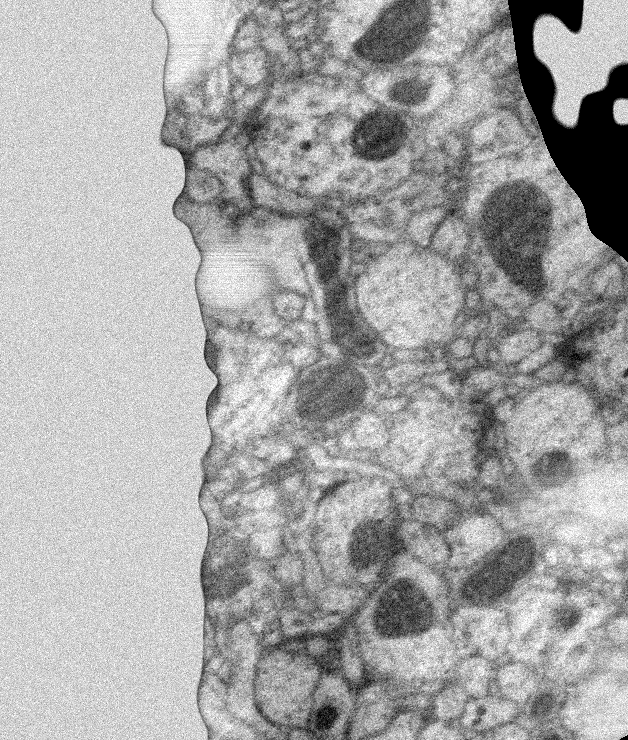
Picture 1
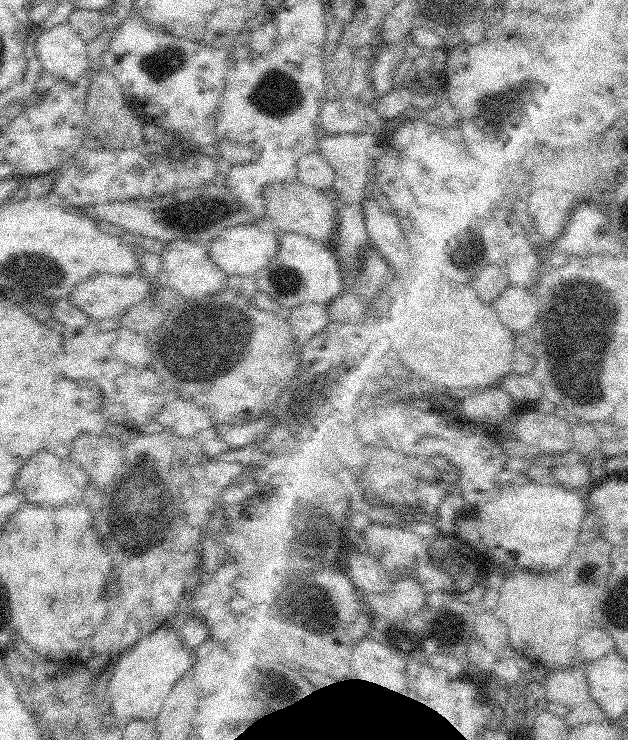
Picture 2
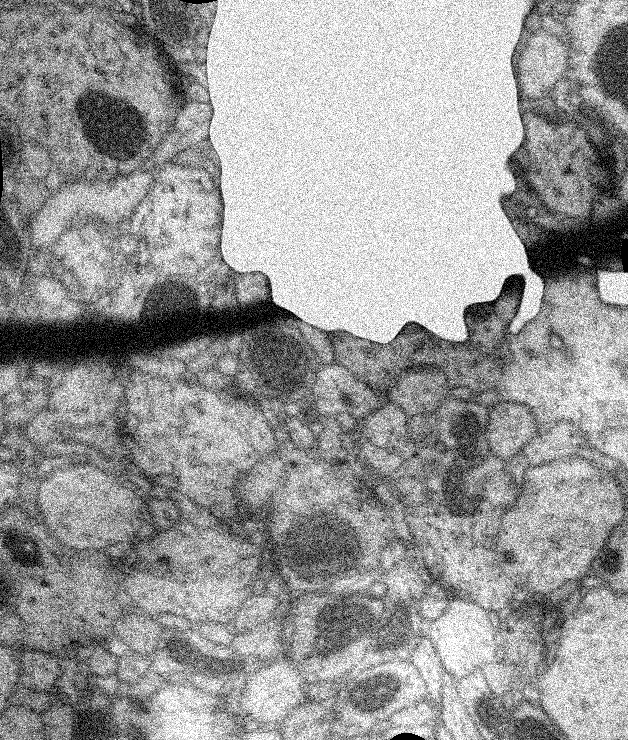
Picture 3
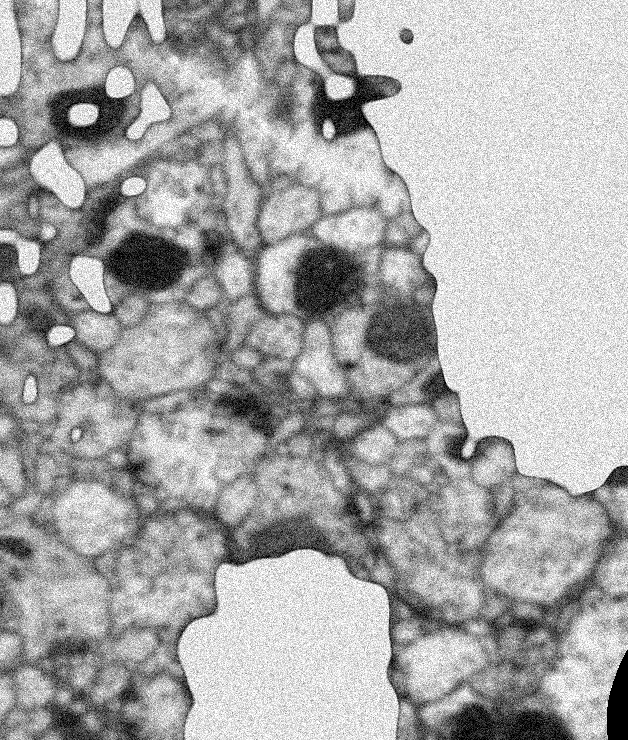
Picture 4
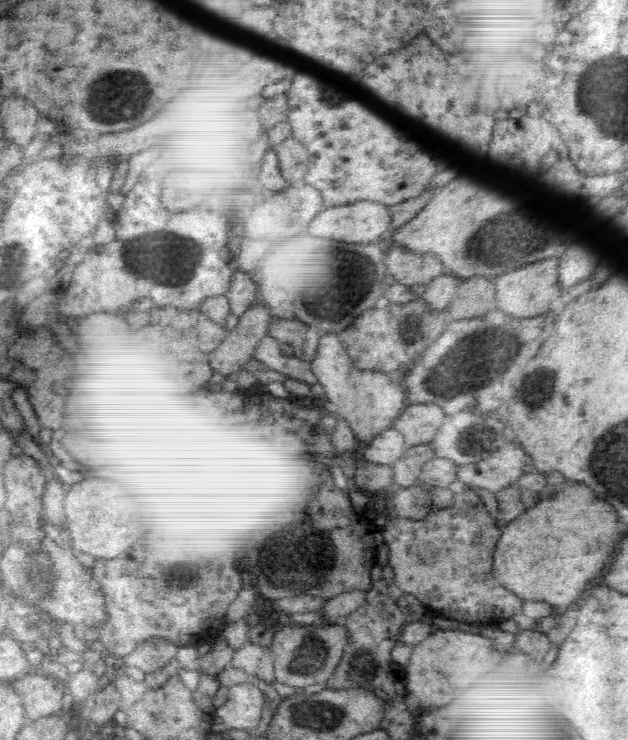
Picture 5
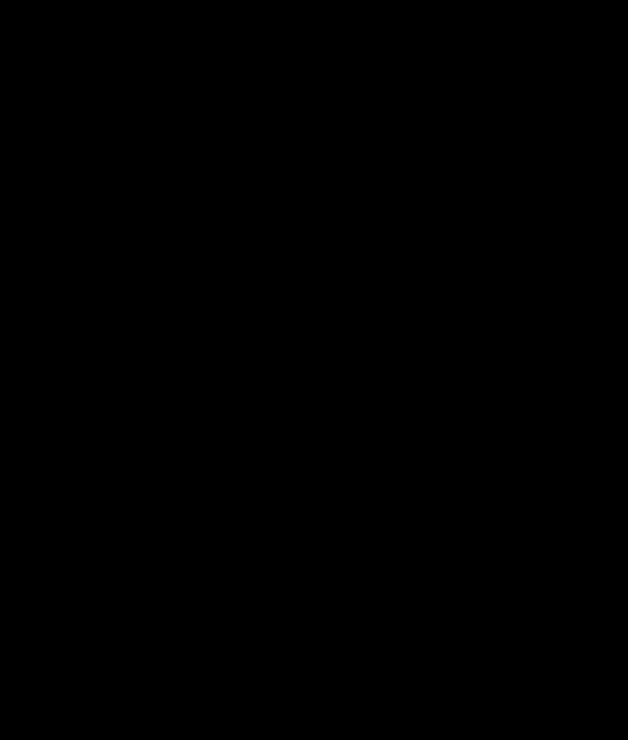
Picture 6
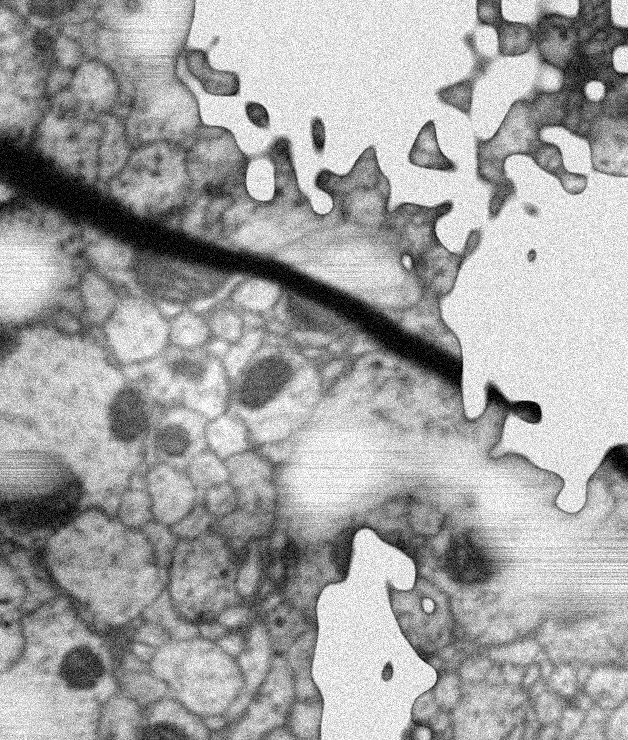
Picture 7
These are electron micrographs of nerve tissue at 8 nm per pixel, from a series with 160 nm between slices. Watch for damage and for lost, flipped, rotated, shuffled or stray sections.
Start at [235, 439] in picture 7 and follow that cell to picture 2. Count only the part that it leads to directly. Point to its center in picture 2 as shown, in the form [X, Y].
[182, 416]

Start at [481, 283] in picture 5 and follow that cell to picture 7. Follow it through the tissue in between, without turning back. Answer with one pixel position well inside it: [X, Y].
[187, 330]

